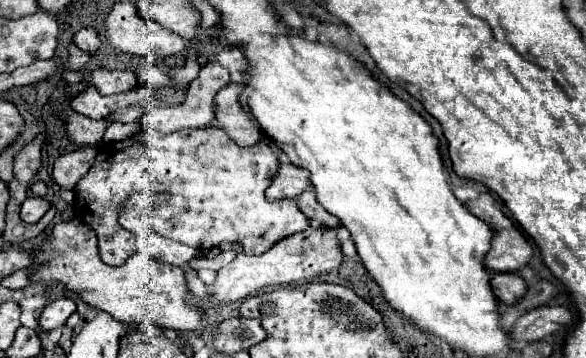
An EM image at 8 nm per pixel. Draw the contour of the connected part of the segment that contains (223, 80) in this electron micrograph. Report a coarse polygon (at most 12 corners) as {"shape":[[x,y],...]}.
{"shape":[[201,67],[175,107],[149,107],[143,129],[205,129],[215,121],[215,95],[229,69]]}

